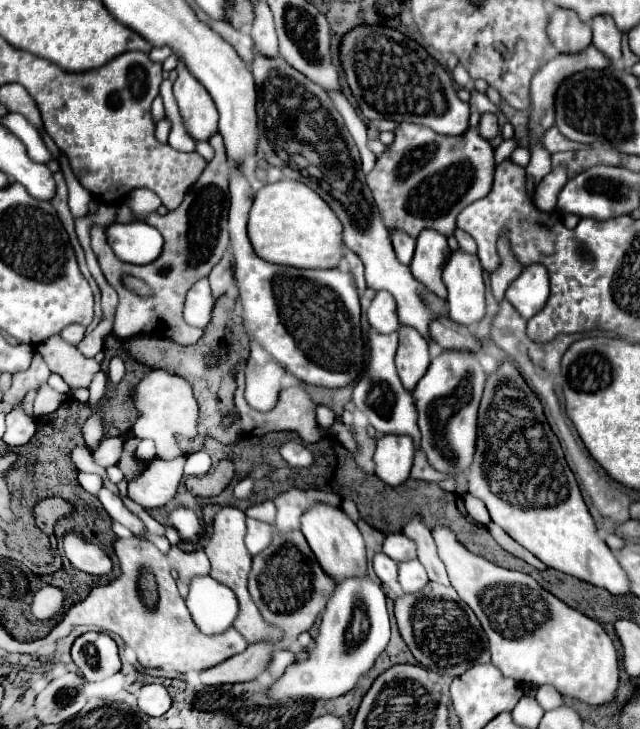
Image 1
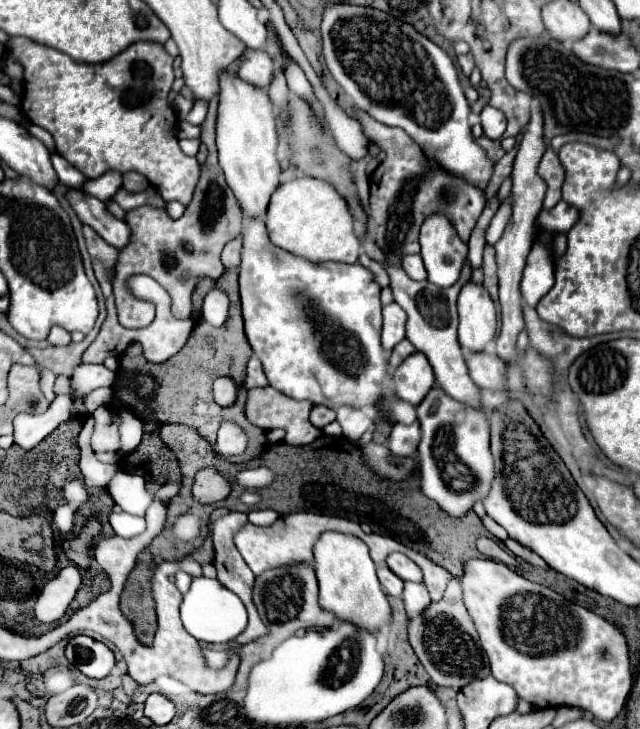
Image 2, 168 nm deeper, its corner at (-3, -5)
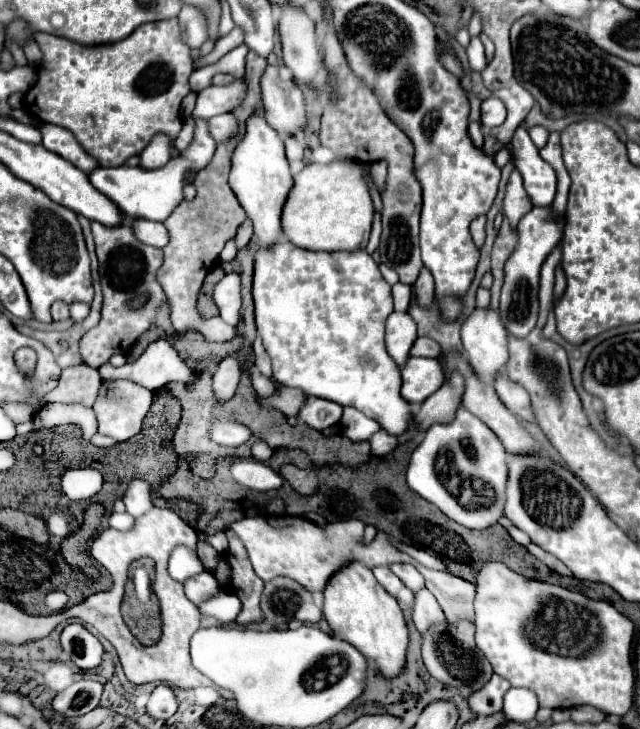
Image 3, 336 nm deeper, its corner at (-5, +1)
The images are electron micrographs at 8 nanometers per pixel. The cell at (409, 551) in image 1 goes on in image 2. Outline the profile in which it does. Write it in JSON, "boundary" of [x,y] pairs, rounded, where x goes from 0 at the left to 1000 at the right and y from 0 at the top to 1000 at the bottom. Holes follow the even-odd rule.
{"boundary":[[[616,757],[613,763],[606,763],[603,774],[619,790],[625,790],[625,796],[631,796],[631,798],[659,798],[659,782],[650,779],[650,774],[644,768],[638,768],[631,760]]]}

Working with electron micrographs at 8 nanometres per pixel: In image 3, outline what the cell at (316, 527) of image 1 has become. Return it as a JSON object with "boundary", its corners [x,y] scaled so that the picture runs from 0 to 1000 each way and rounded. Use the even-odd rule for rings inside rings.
{"boundary":[[[544,771],[522,785],[506,809],[506,848],[525,872],[556,886],[600,927],[619,927],[634,908],[638,861],[613,815],[603,815],[569,771]]]}

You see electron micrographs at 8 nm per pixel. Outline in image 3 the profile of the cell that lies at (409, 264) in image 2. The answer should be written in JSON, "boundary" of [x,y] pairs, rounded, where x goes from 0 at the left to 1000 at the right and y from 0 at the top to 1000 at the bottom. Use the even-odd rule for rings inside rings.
{"boundary":[[[659,365],[650,387],[647,387],[647,395],[650,395],[650,403],[653,403],[653,414],[659,420],[672,420],[675,417],[675,409],[678,409],[678,381],[675,376]]]}

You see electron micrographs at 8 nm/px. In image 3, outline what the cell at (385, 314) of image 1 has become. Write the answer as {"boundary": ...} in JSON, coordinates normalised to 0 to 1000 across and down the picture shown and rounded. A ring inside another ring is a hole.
{"boundary":[[[613,428],[603,439],[603,477],[606,486],[628,502],[650,466],[650,442],[638,428]]]}

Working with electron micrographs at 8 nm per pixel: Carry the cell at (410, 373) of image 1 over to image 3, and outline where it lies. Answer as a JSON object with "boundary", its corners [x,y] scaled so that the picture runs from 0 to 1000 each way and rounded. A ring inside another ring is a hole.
{"boundary":[[[638,491],[628,502],[628,546],[638,551],[663,551],[691,524],[694,513],[681,491]]]}

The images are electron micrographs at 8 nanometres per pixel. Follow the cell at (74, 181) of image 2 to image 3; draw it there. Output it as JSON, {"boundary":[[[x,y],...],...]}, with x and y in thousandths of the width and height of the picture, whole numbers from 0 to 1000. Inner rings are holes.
{"boundary":[[[306,165],[306,181],[303,195],[281,209],[278,217],[269,217],[259,228],[244,233],[225,233],[225,230],[203,230],[203,228],[184,228],[184,230],[150,230],[141,236],[141,250],[150,261],[156,261],[163,269],[169,269],[200,302],[206,299],[231,299],[253,305],[266,296],[266,291],[284,277],[284,258],[288,258],[288,239],[316,233],[334,214],[338,192],[325,184],[322,165]]]}

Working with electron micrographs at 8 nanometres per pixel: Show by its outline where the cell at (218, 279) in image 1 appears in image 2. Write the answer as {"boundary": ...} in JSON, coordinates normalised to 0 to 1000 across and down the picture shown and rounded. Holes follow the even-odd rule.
{"boundary":[[[378,324],[359,329],[347,346],[347,359],[353,368],[372,368],[375,365],[375,346],[378,346]]]}

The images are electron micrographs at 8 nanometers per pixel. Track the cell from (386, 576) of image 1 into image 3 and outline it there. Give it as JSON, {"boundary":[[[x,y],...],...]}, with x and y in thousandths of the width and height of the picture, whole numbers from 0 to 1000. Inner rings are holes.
{"boundary":[[[594,776],[594,779],[584,779],[584,790],[588,790],[588,796],[609,812],[609,815],[622,815],[631,804],[628,804],[628,796],[609,782],[609,779],[600,779],[600,776]]]}

